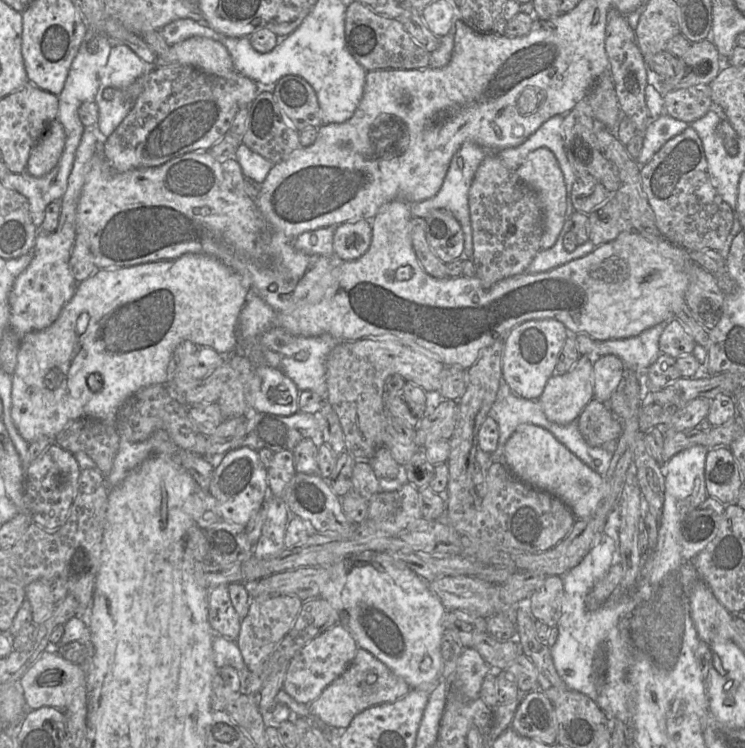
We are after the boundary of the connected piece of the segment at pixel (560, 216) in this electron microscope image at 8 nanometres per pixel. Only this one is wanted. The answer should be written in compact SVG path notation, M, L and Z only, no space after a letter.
M538 148L531 152L524 163L516 169L517 176L537 194L543 214L543 232L540 239L542 250L551 248L566 220L566 187L563 173L554 154L547 148Z

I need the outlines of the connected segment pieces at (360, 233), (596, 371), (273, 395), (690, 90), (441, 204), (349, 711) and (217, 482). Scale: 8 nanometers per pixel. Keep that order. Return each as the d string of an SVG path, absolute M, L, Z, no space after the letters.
M367 219L348 221L335 227L333 249L342 261L356 260L366 253L372 239L372 225Z
M604 355L593 360L594 398L607 403L613 392L621 387L626 368L620 358Z
M267 365L255 368L261 379L259 390L250 394L251 412L291 416L299 411L299 389L284 373Z
M688 87L669 91L663 97L664 112L674 119L692 123L705 116L713 106L707 88Z
M466 142L462 144L451 159L443 184L437 194L429 199L411 204L410 208L412 217L421 217L424 219L430 212L436 209L445 209L450 211L461 225L464 234L463 257L466 258L472 258L473 255L473 231L468 203L469 189L479 165L491 152L493 151L488 151L488 149L475 143Z
M359 647L347 669L321 695L308 704L311 714L330 727L346 729L363 710L382 703L395 702L411 690L407 682L367 650Z
M243 446L218 457L208 491L217 500L223 520L246 526L251 515L269 496L267 468L260 462L258 452Z

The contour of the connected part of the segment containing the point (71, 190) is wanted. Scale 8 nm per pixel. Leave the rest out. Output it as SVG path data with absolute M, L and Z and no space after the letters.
M97 127L85 128L76 151L73 169L68 178L67 190L60 200L61 211L58 227L52 233L38 231L33 248L33 259L16 278L9 294L10 328L21 339L30 332L49 327L58 318L63 307L71 300L76 291L78 283L70 268L70 256L76 237L76 212L86 174L98 148L98 138L104 142L107 137L104 137Z

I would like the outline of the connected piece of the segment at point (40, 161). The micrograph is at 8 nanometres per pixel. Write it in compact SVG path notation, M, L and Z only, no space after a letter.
M56 119L32 149L26 172L34 177L43 177L58 164L64 151L66 134L61 122Z

